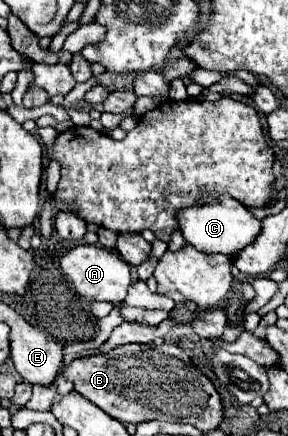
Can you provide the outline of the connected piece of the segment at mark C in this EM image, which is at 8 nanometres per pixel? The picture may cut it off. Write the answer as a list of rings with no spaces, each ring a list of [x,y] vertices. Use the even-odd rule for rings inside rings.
[[[218,197],[216,203],[190,205],[186,209],[180,209],[176,219],[186,243],[204,253],[230,255],[234,251],[240,251],[246,245],[250,245],[250,241],[254,241],[262,229],[260,221],[250,211],[246,211],[246,207],[240,201],[234,201],[230,197]]]

